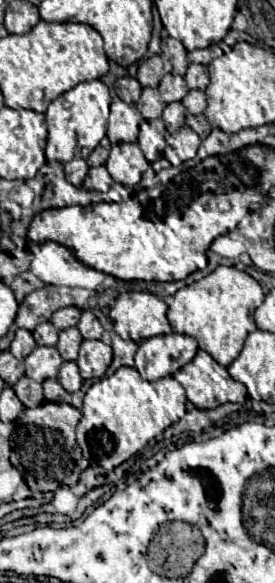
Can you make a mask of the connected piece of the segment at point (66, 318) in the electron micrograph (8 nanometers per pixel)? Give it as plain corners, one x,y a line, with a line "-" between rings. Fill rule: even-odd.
62,308
58,312
52,314
52,324
58,328
58,330
66,330
66,328
72,328
76,326
80,320
80,310
78,308

